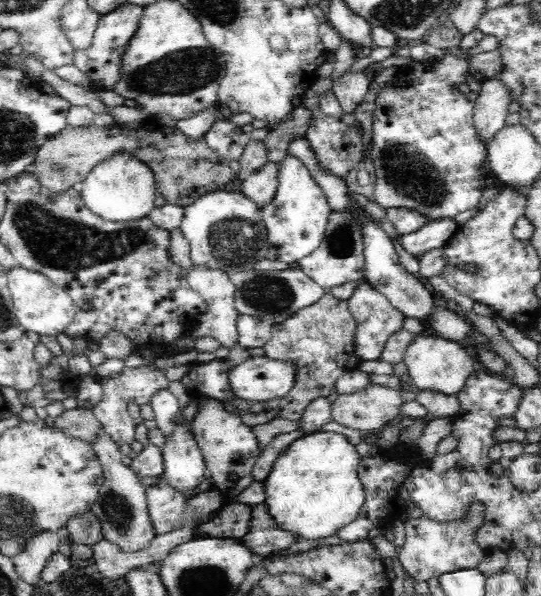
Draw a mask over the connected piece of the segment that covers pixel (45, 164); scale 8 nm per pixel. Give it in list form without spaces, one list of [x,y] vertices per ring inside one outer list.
[[[88,126],[65,127],[58,135],[49,138],[36,151],[35,161],[28,171],[35,174],[36,181],[51,193],[78,187],[98,163],[105,162],[115,154],[129,152],[151,169],[155,178],[155,191],[167,202],[187,206],[197,196],[223,190],[234,179],[228,160],[223,160],[203,139],[184,135],[176,127],[161,126],[159,129],[133,131],[135,126]]]

